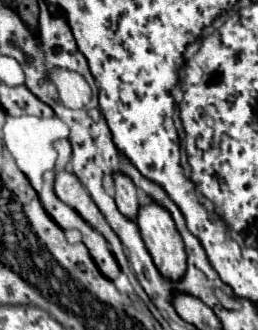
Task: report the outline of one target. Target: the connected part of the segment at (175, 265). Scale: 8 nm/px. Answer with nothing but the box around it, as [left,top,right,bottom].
[136,203,186,283]

